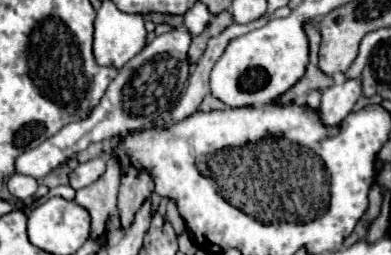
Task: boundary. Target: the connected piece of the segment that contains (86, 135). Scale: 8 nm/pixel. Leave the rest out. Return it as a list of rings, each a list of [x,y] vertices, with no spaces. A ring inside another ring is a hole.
[[[174,29],[158,35],[152,43],[148,43],[134,59],[130,59],[118,73],[118,77],[110,83],[108,91],[100,99],[100,105],[92,109],[90,117],[84,121],[68,123],[56,135],[46,139],[40,147],[24,151],[16,159],[16,173],[30,177],[44,177],[56,167],[60,167],[68,157],[86,149],[90,143],[106,141],[118,137],[120,133],[138,131],[154,125],[154,121],[168,111],[168,95],[170,103],[174,91],[184,91],[190,75],[188,49],[190,49],[190,33],[186,29]]]

